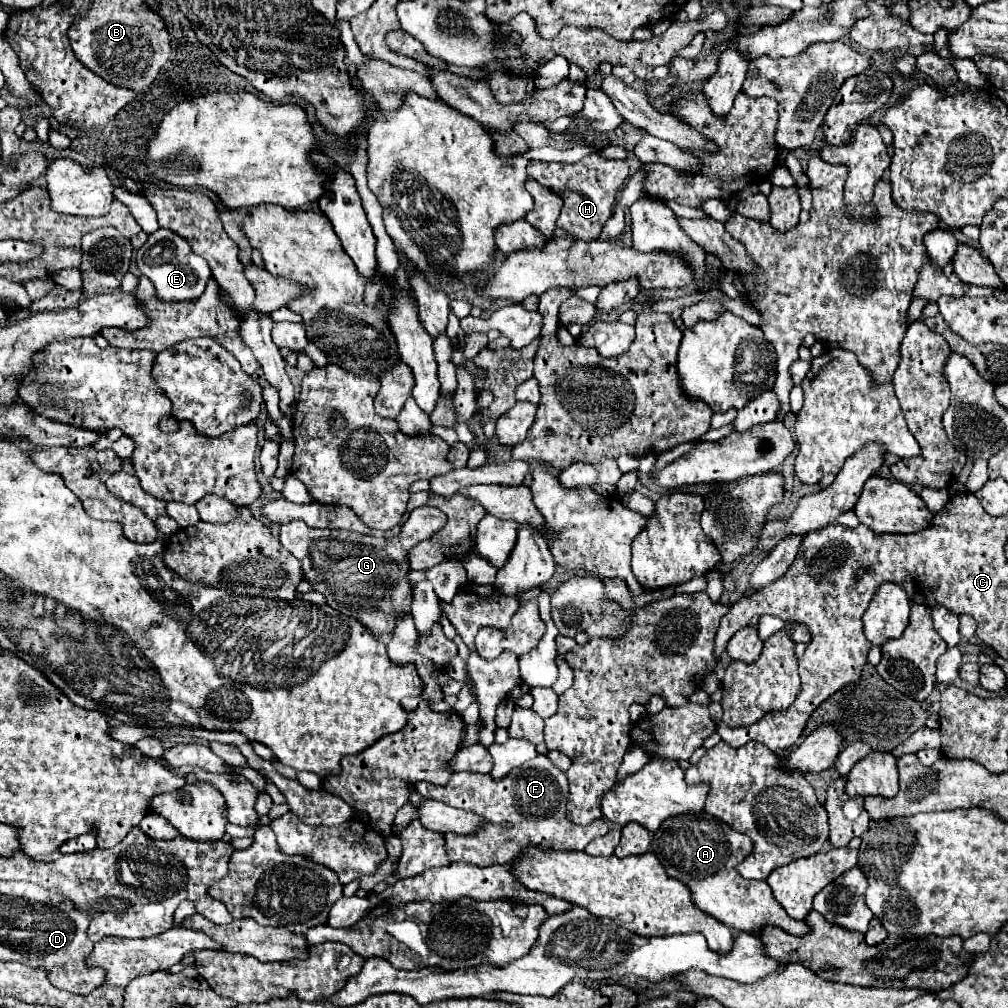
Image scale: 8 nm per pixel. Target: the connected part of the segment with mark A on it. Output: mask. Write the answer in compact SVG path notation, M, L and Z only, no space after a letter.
M689 811L665 819L661 827L653 833L651 849L665 867L669 877L679 879L691 891L693 903L725 923L731 931L751 931L759 933L759 927L775 925L789 935L803 935L807 927L803 921L791 919L785 909L775 901L771 887L765 881L745 879L739 875L737 865L751 855L751 839L735 831L725 821L709 815L705 811Z

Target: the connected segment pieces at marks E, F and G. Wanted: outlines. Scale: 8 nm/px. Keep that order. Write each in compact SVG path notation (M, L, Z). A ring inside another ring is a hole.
M159 229L153 235L149 235L147 243L137 251L137 267L139 271L149 277L149 281L155 285L155 295L161 301L187 301L197 299L203 295L207 281L211 277L211 271L207 267L207 261L191 251L191 245L185 239L179 239L173 231Z
M545 753L535 755L523 767L517 767L503 779L493 779L491 773L453 773L447 785L421 781L415 787L419 793L431 799L439 799L445 805L475 813L485 819L483 829L477 833L451 835L451 839L445 839L449 861L467 861L479 867L487 867L495 863L509 863L519 853L519 847L525 845L543 845L561 851L585 849L593 839L603 837L609 831L603 819L597 819L585 827L567 819L567 777ZM503 823L511 823L511 827L505 827Z
M301 519L289 521L281 525L279 541L285 549L289 549L297 559L301 559L303 575L313 585L315 591L323 593L327 599L327 605L337 609L339 613L347 617L357 617L375 637L391 633L395 627L395 611L409 613L411 611L411 583L407 579L409 573L409 561L407 561L407 549L397 539L379 539L379 537L367 537L353 531L341 531L341 529L313 529ZM343 563L343 579L335 577L335 567ZM367 589L373 589L373 597L365 595Z

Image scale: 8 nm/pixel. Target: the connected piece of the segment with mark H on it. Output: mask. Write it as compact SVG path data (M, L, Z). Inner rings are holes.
M601 151L586 155L576 163L547 163L547 161L529 161L527 175L539 181L543 187L559 193L565 201L557 227L567 231L575 239L593 241L599 237L603 225L613 215L613 203L619 187L629 177L629 165L623 159L607 159Z

